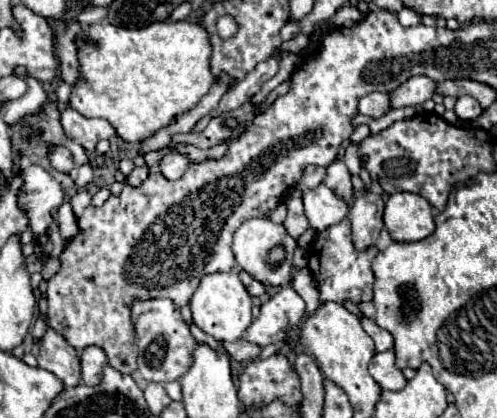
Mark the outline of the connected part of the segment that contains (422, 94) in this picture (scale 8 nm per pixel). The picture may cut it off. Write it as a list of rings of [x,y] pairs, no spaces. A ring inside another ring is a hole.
[[[411,76],[403,86],[391,92],[391,106],[393,108],[403,108],[403,106],[417,106],[423,104],[425,100],[433,98],[437,94],[439,82],[429,78],[429,76]]]

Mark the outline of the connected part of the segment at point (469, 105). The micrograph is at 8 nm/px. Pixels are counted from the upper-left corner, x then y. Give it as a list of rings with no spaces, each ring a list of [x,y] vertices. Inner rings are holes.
[[[461,96],[457,98],[457,104],[455,104],[455,114],[461,118],[461,120],[475,120],[477,116],[481,116],[481,106],[475,98],[471,96]]]

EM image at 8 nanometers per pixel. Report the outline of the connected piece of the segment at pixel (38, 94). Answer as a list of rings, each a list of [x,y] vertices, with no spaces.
[[[15,70],[15,76],[27,80],[29,90],[19,100],[11,100],[9,102],[9,110],[3,116],[5,124],[9,124],[9,126],[15,126],[15,124],[25,122],[27,118],[35,116],[37,110],[39,110],[39,106],[43,104],[45,96],[47,96],[45,90],[41,88],[41,82],[35,82],[35,78],[31,78],[25,70]]]

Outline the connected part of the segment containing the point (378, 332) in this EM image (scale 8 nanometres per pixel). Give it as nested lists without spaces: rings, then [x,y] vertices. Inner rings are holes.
[[[361,318],[361,324],[363,324],[363,330],[373,338],[373,342],[375,342],[375,350],[377,352],[385,352],[385,350],[391,350],[393,348],[393,336],[387,332],[387,330],[383,330],[383,328],[379,328],[373,320],[369,320],[369,318]]]

